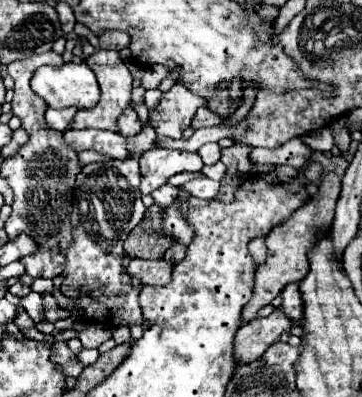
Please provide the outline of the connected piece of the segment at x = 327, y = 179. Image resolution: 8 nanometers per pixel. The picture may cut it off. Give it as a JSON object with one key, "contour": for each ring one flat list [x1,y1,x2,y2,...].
{"contour":[[329,173,321,179,319,191,303,205,299,207,287,221,283,221,279,227,275,227,273,231,269,231,269,235,265,235,265,245,267,245,267,259,263,265,257,265,255,269,255,285,253,285,253,297,251,301,243,307,243,321,251,321,257,317,257,311,265,305,269,305,269,301,273,297,277,297,285,285,289,283,299,283,307,271,309,271,309,263,307,263,307,253,309,249,315,245,315,229,327,229,333,223,333,211,335,211,335,203,341,191,341,177,335,173]]}

